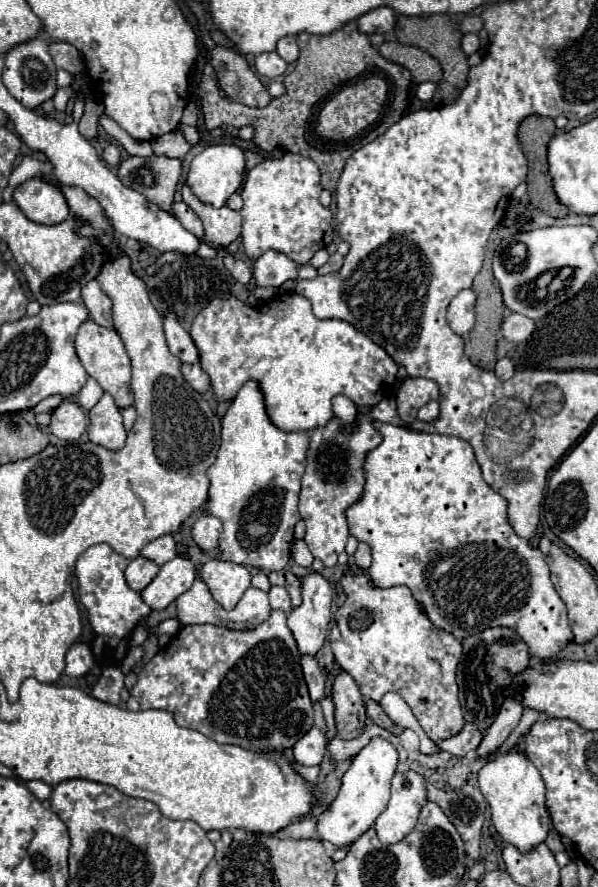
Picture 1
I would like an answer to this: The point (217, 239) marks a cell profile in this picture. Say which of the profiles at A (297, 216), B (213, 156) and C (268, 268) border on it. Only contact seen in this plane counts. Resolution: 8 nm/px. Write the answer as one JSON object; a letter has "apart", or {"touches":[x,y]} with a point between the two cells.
{"A":{"touches":[241,223]},"B":{"touches":[199,199]},"C":"apart"}

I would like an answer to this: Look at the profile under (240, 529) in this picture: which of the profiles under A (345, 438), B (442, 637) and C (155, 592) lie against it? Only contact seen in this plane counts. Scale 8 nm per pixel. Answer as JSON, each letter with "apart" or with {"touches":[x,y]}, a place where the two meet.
{"A":{"touches":[302,476]},"B":"apart","C":"apart"}

